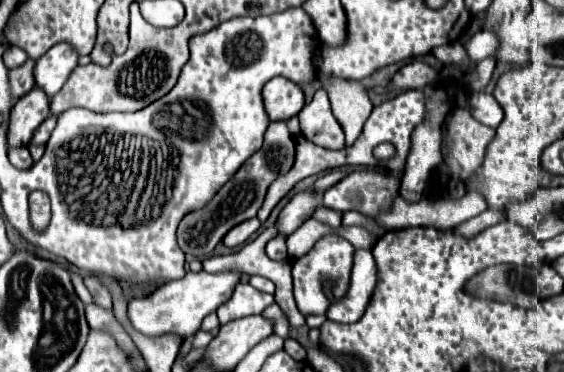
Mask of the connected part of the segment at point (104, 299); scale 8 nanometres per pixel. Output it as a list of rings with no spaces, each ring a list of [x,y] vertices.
[[[84,276],[84,284],[86,288],[90,290],[92,298],[94,298],[94,304],[98,304],[100,308],[112,308],[112,298],[110,298],[110,292],[94,278],[94,276]]]

